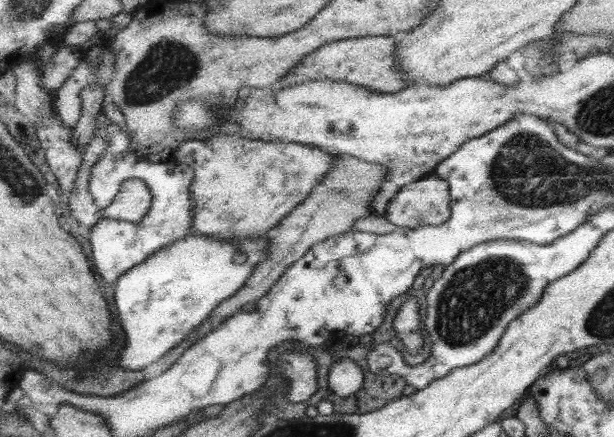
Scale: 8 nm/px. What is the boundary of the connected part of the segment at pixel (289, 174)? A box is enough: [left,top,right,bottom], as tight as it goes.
[171,130,335,241]

